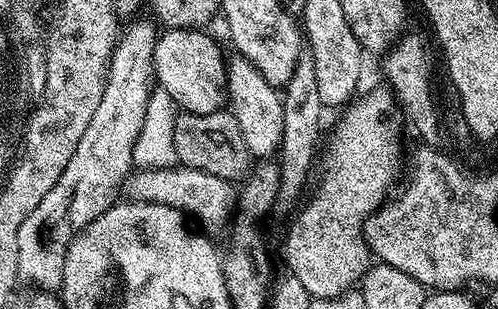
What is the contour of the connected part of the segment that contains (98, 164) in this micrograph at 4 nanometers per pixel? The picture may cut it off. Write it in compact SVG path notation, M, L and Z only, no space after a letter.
M152 19L136 20L126 32L124 29L120 33L113 47L103 98L91 122L87 122L87 130L83 138L79 138L79 146L75 146L75 154L71 154L67 170L59 174L59 182L47 190L43 202L39 202L39 206L23 218L23 226L19 226L17 275L22 281L30 280L34 289L60 289L71 242L90 222L99 218L99 214L113 207L125 177L134 171L132 150L143 126L148 98L155 87L153 55L159 35L158 25Z

